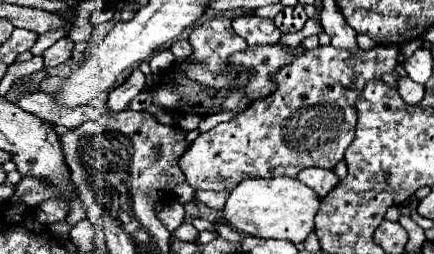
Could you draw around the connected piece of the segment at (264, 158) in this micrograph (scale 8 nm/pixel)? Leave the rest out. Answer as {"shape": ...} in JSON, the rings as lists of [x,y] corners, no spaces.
{"shape":[[[376,45],[370,51],[350,55],[328,47],[304,49],[298,59],[272,75],[276,91],[256,99],[246,111],[228,123],[200,133],[180,159],[186,183],[194,189],[232,191],[246,177],[296,177],[302,169],[334,169],[354,139],[358,109],[354,103],[372,79],[396,75],[398,47]]]}

